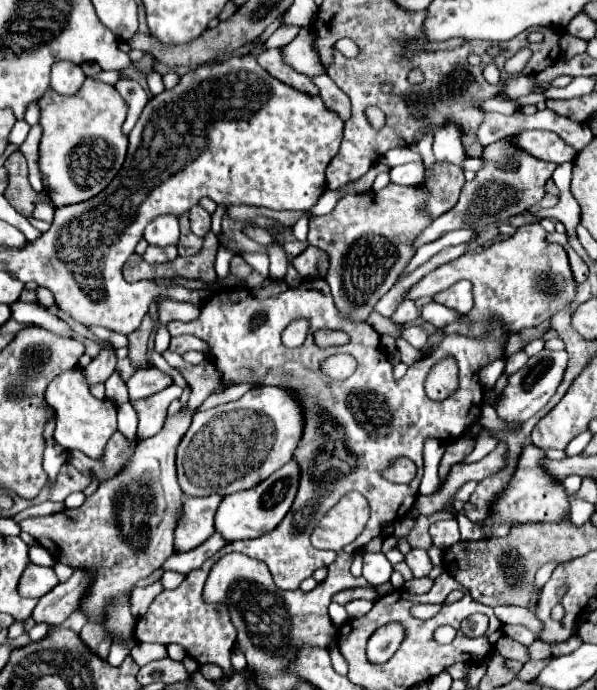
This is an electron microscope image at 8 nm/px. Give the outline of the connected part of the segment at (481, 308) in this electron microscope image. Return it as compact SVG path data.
M539 222L523 224L519 232L515 232L511 238L493 242L483 252L467 252L427 276L423 276L417 284L413 284L407 292L407 300L417 300L421 296L433 296L441 290L447 290L457 280L471 280L473 282L473 296L475 306L459 322L449 324L445 328L438 329L427 341L423 350L432 352L442 341L446 334L458 334L467 338L477 338L477 334L485 334L489 330L489 318L493 314L501 314L505 322L509 322L509 336L517 334L523 328L539 326L541 322L553 318L557 312L567 308L575 294L577 294L577 282L571 274L567 252L557 242L547 242L547 232L541 228Z

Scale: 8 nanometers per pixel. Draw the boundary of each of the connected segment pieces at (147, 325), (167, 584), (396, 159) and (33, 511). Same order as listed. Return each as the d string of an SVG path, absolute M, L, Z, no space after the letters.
M146 314L141 326L137 330L133 330L133 334L127 334L127 338L129 338L129 358L139 368L147 366L145 354L147 354L149 336L151 336L155 325L156 321L149 314Z
M165 571L160 582L165 590L175 589L185 579L185 576L173 571Z
M395 148L395 150L389 150L385 156L381 156L381 164L387 164L387 166L397 166L397 164L407 164L407 162L421 162L421 154L417 154L415 150L411 148Z
M46 501L41 504L34 505L25 509L24 511L13 516L13 518L15 518L15 521L19 523L21 522L21 520L24 520L29 517L51 515L57 512L61 512L61 510L64 509L65 509L64 503Z

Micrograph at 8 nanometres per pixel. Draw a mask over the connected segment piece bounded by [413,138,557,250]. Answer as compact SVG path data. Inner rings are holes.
M505 138L505 140L499 140L497 144L487 146L483 152L483 158L487 160L487 164L477 172L477 178L463 186L459 202L449 212L435 218L417 236L417 242L413 242L415 250L431 240L441 238L443 234L447 234L451 230L459 230L459 228L467 228L467 226L471 226L473 230L479 230L479 228L485 228L487 224L501 224L501 222L509 220L511 216L523 214L525 210L529 210L543 198L545 182L551 178L553 170L557 168L557 164L553 164L553 162L541 162L541 160L529 156L527 152L517 150L511 144L511 138Z

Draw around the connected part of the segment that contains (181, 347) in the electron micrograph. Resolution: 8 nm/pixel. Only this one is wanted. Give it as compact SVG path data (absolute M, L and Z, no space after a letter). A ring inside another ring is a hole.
M175 336L171 338L171 344L169 344L169 350L177 352L177 354L185 354L189 350L199 350L203 352L205 356L209 354L209 348L205 346L205 342L197 336Z

